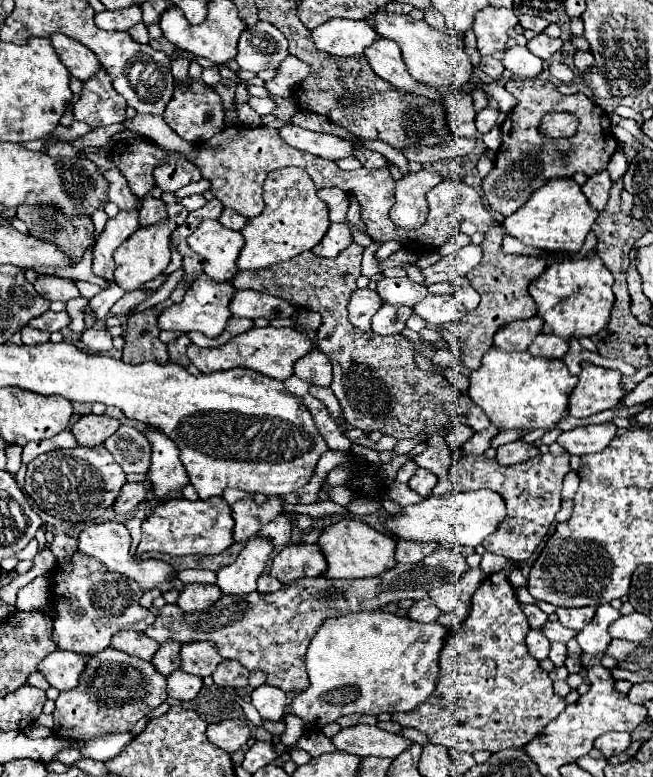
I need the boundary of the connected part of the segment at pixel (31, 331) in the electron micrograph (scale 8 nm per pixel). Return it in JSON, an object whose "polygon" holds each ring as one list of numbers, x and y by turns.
{"polygon":[[23,326,23,328,21,328,21,334,23,334,23,344,29,344,29,346,49,342,49,332,35,330,35,328,31,328,31,326]]}

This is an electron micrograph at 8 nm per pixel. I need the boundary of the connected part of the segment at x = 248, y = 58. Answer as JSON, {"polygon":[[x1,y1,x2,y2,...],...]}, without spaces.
{"polygon":[[257,22,243,30,237,42,235,62,241,70,257,74,267,68,279,68,287,54,287,38,273,24]]}

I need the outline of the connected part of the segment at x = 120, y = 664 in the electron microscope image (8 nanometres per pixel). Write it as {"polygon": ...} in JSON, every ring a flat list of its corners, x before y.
{"polygon":[[109,646,99,652,99,656,89,656,85,670,81,672,79,686,69,692,61,692,55,700,53,734,65,740,83,742,111,732,131,732,135,722,163,704,165,698,165,676,159,674,151,662]]}

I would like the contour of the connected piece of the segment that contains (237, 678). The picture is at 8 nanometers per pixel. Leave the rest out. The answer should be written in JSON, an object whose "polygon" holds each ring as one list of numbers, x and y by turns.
{"polygon":[[225,660,213,672,213,680,217,686,231,686,231,688,245,688,249,678,249,670,243,668,235,660]]}

